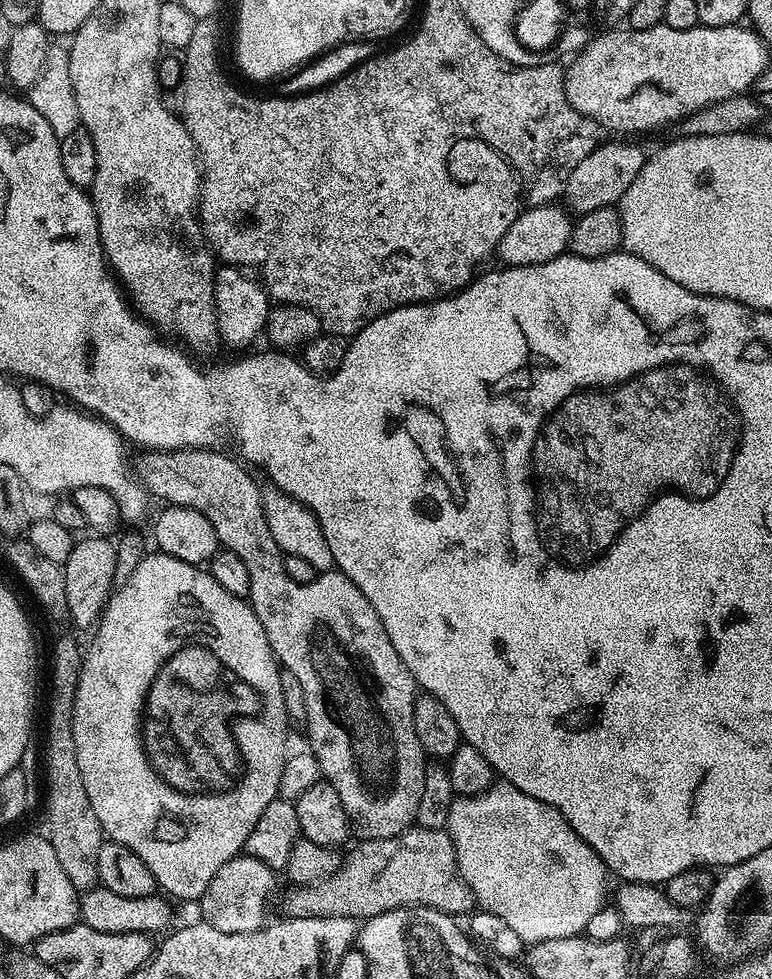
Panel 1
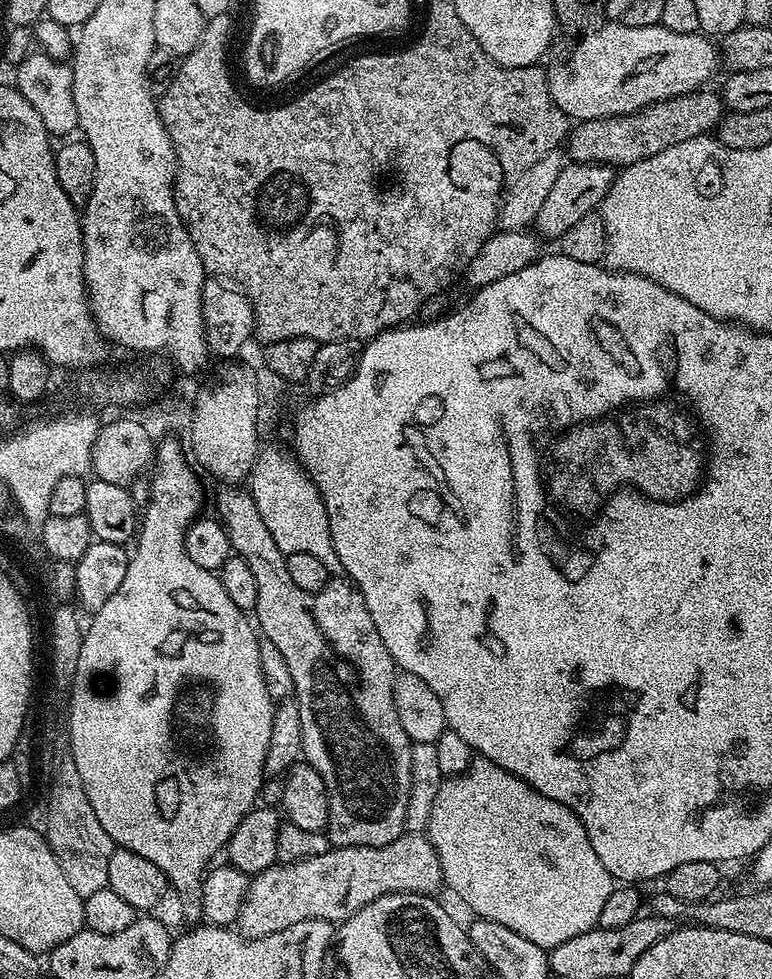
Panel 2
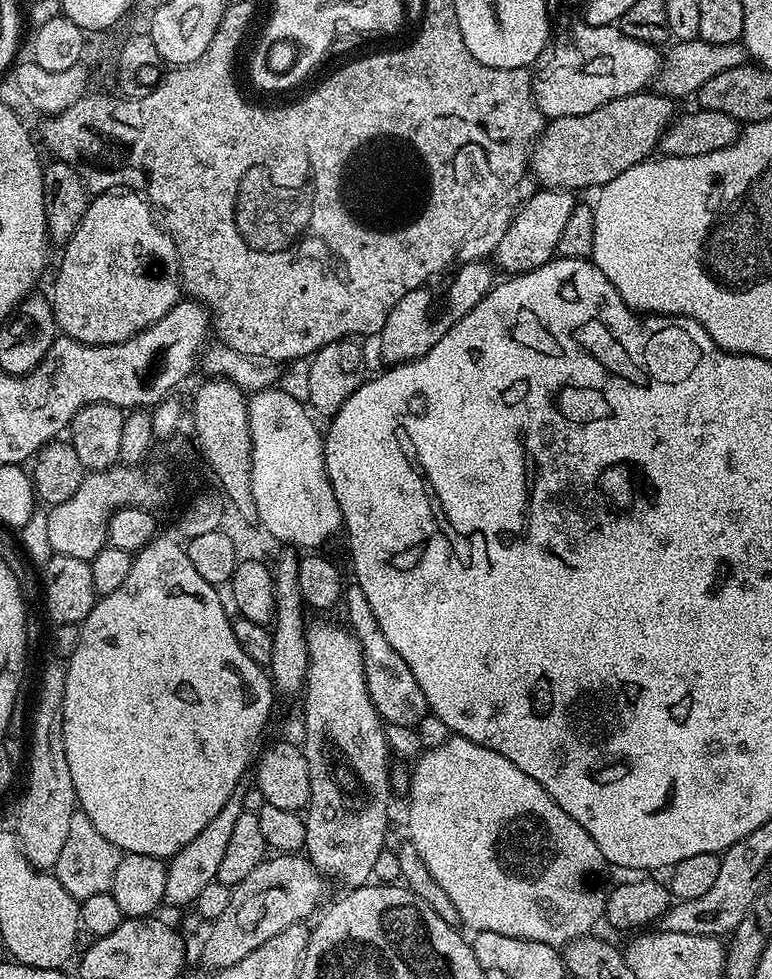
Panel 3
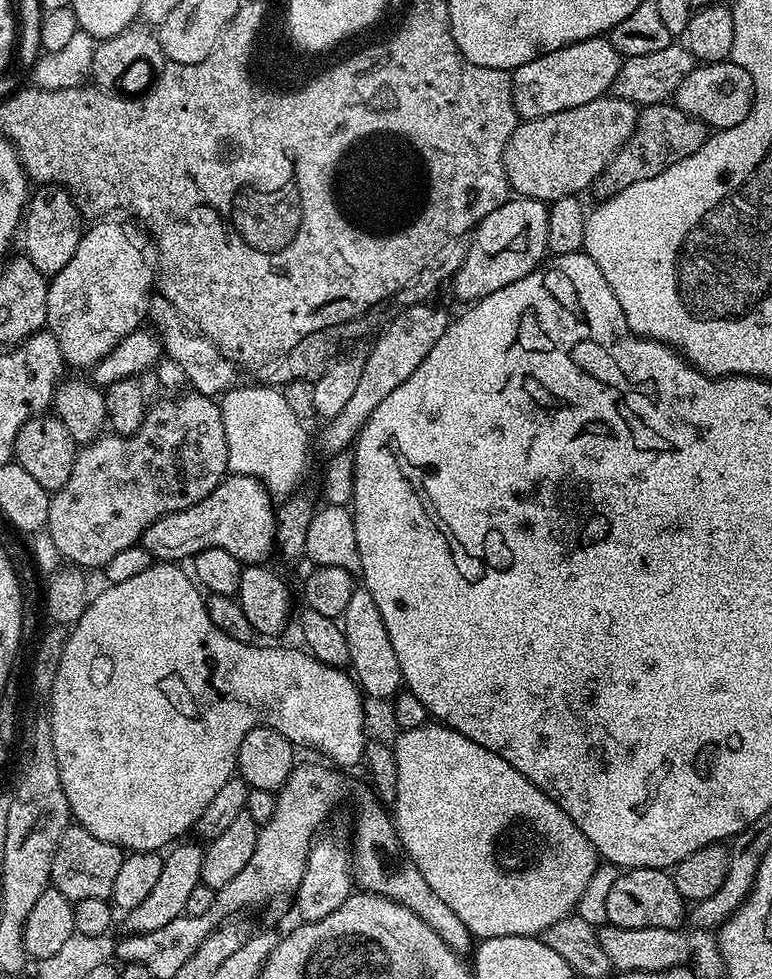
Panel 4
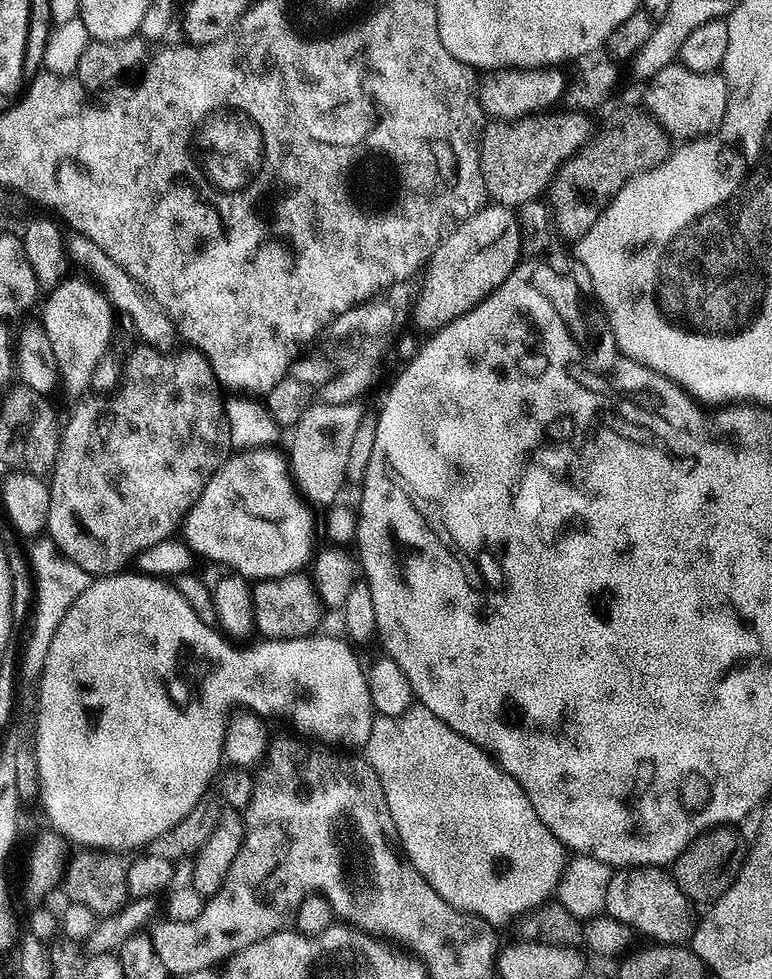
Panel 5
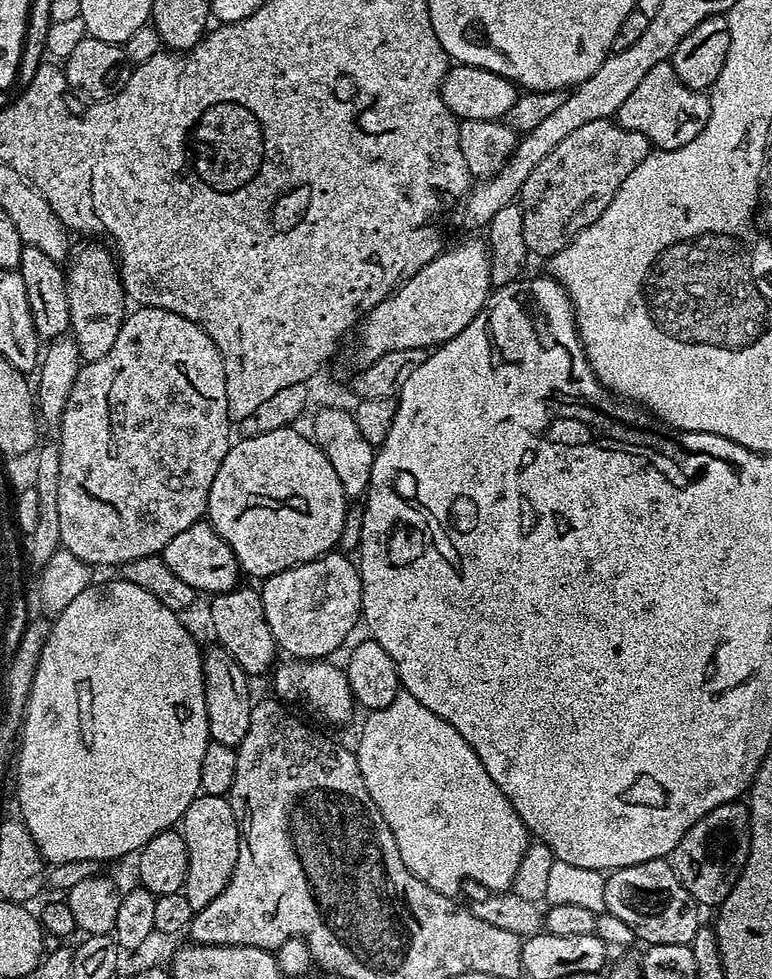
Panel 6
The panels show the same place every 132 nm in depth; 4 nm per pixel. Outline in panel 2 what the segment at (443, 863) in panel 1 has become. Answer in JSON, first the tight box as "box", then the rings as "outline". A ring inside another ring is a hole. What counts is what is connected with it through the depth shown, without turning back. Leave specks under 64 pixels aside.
{"box":[235,831,444,940],"outline":[[[405,831],[386,846],[329,847],[326,854],[299,860],[297,864],[275,863],[249,879],[246,898],[235,922],[247,940],[278,934],[294,922],[348,920],[362,906],[391,892],[436,894],[444,884],[438,854],[427,835]]]}

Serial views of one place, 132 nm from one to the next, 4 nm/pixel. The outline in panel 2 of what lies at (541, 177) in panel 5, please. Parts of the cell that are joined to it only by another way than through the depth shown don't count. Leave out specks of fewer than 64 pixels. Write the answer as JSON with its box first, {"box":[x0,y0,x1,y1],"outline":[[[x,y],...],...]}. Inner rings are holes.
{"box":[566,91,726,166],"outline":[[[708,91],[682,94],[678,98],[651,104],[640,112],[631,112],[625,116],[581,120],[569,131],[566,141],[567,159],[577,164],[627,166],[659,154],[677,142],[687,142],[689,138],[715,133],[720,127],[720,120],[726,115],[726,107],[719,91]]]}

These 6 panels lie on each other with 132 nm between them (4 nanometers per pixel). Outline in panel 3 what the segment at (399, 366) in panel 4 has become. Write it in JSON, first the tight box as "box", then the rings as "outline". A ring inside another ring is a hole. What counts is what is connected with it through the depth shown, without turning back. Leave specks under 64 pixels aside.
{"box":[378,259,494,366],"outline":[[[487,259],[474,260],[468,263],[461,263],[456,272],[456,277],[452,280],[452,285],[448,288],[448,293],[444,296],[441,304],[432,305],[432,296],[428,293],[427,287],[415,288],[413,292],[408,292],[390,310],[382,330],[378,333],[380,340],[380,356],[388,366],[407,364],[416,360],[420,356],[425,356],[442,338],[465,316],[482,302],[482,298],[494,286],[492,272],[494,268]]]}

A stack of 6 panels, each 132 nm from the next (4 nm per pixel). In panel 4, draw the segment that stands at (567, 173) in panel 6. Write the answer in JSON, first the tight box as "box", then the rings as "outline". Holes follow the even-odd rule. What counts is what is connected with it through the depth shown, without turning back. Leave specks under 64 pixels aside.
{"box":[594,103,710,197],"outline":[[[675,103],[643,105],[639,109],[630,138],[620,147],[616,157],[600,171],[594,185],[597,197],[613,196],[626,190],[626,186],[634,186],[634,182],[646,182],[646,178],[662,174],[670,166],[674,166],[674,162],[690,158],[690,154],[701,148],[709,135],[710,129],[707,124],[686,114],[681,108],[676,107]]]}

